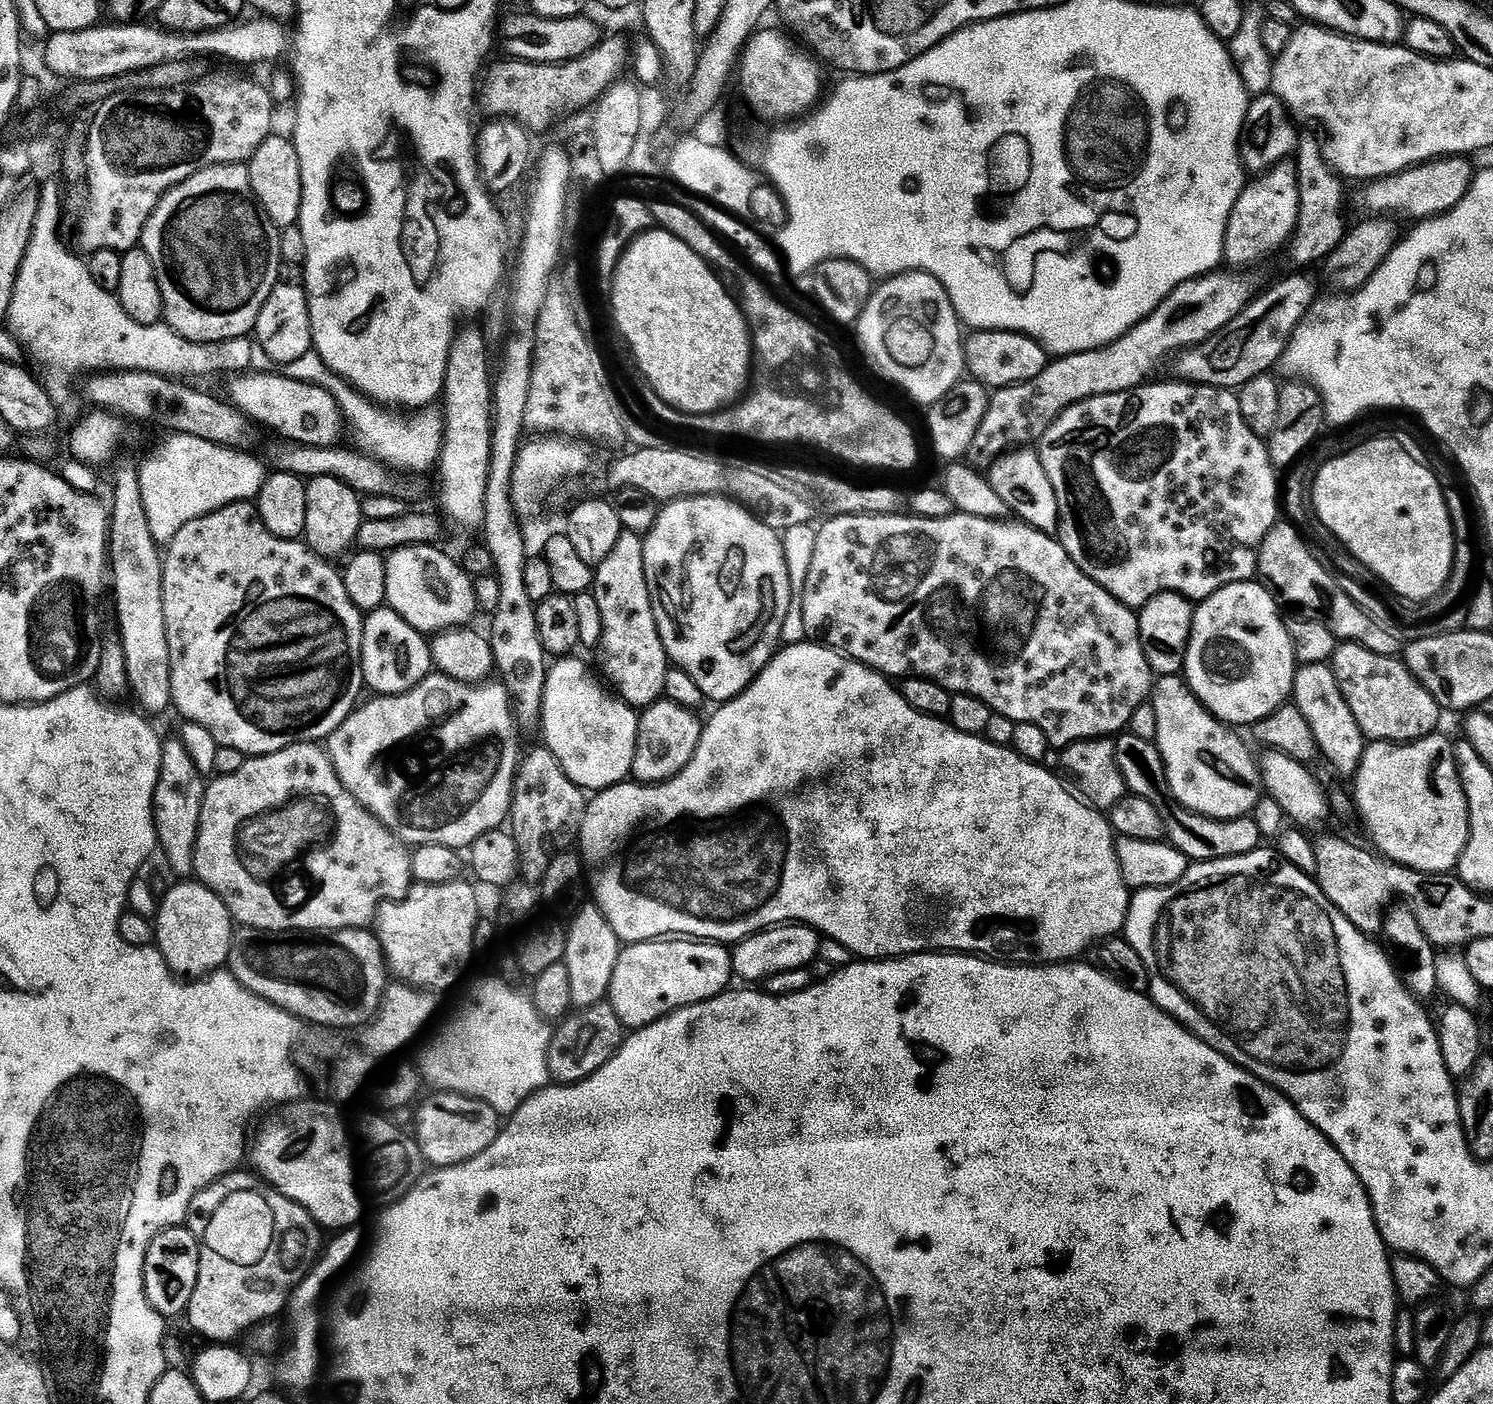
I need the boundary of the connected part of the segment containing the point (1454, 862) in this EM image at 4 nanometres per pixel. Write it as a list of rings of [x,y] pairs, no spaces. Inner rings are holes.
[[[1441,734],[1423,736],[1411,742],[1372,742],[1364,749],[1360,768],[1354,777],[1354,808],[1364,819],[1372,840],[1385,852],[1391,863],[1413,868],[1425,874],[1448,874],[1459,865],[1468,841],[1470,818],[1468,799],[1460,781],[1453,741]]]

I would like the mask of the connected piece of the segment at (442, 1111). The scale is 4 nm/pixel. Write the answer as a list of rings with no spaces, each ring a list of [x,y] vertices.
[[[437,1091],[416,1112],[416,1132],[414,1139],[420,1145],[420,1155],[433,1169],[453,1168],[459,1164],[470,1162],[470,1158],[478,1158],[482,1150],[486,1150],[498,1138],[502,1127],[501,1113],[495,1112],[486,1102],[463,1096],[457,1092]]]

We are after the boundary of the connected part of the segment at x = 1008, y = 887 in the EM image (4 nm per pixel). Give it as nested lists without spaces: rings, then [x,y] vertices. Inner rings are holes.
[[[811,642],[793,644],[777,651],[772,661],[760,671],[760,675],[756,677],[755,682],[742,695],[721,703],[717,708],[720,709],[703,725],[694,758],[690,758],[690,762],[677,776],[665,780],[662,784],[649,786],[639,782],[625,782],[615,784],[612,788],[597,791],[593,795],[596,797],[593,800],[591,797],[590,803],[583,809],[582,815],[579,817],[579,820],[581,820],[578,852],[582,857],[583,867],[586,869],[587,887],[588,884],[592,887],[592,896],[596,899],[593,900],[595,907],[599,908],[600,913],[606,918],[606,922],[610,922],[614,934],[625,945],[643,944],[646,940],[655,940],[667,937],[669,934],[675,934],[680,938],[695,938],[701,942],[719,942],[725,946],[732,946],[748,936],[753,936],[756,932],[763,932],[766,928],[775,928],[789,922],[799,922],[808,925],[809,928],[815,928],[817,933],[823,934],[825,937],[828,935],[830,939],[837,940],[842,947],[849,948],[856,955],[853,957],[863,958],[868,962],[902,956],[915,956],[917,952],[979,954],[988,958],[993,955],[992,936],[996,939],[997,946],[1008,955],[1005,957],[1012,958],[1017,948],[1024,956],[1032,956],[1037,952],[1042,958],[1041,961],[1044,962],[1068,962],[1079,957],[1076,955],[1083,948],[1090,947],[1089,949],[1091,949],[1097,942],[1103,942],[1123,933],[1124,923],[1128,921],[1130,889],[1122,878],[1122,870],[1116,853],[1118,837],[1112,831],[1111,819],[1101,809],[1093,808],[1091,804],[1084,803],[1075,791],[1070,790],[1069,785],[1059,775],[1056,777],[1054,773],[1047,772],[1043,763],[1031,764],[1028,760],[1020,757],[1017,752],[1012,751],[1011,747],[1003,744],[991,744],[983,736],[962,734],[952,724],[949,724],[947,719],[938,716],[923,716],[918,710],[911,708],[906,702],[906,698],[902,698],[899,687],[889,677],[875,672],[873,668],[868,668],[865,664],[858,663],[857,660],[849,660],[847,656],[839,652],[833,652],[832,649],[826,648],[822,644]]]

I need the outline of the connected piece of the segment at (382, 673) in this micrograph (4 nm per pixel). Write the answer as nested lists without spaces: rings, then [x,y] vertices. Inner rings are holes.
[[[385,606],[363,617],[364,633],[358,661],[362,680],[381,696],[397,696],[421,684],[433,671],[432,650],[425,633],[409,626],[402,617]]]

